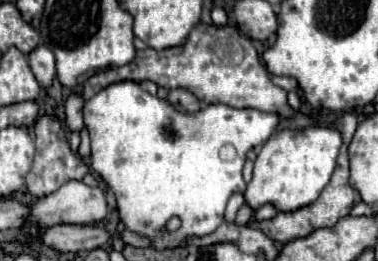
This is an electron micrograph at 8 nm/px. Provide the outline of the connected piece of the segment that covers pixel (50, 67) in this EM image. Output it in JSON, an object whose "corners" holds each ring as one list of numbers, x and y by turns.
{"corners":[[37,46,31,54,29,54,29,66,37,78,37,82,45,88,51,86,53,78,55,78,55,56,47,46]]}

